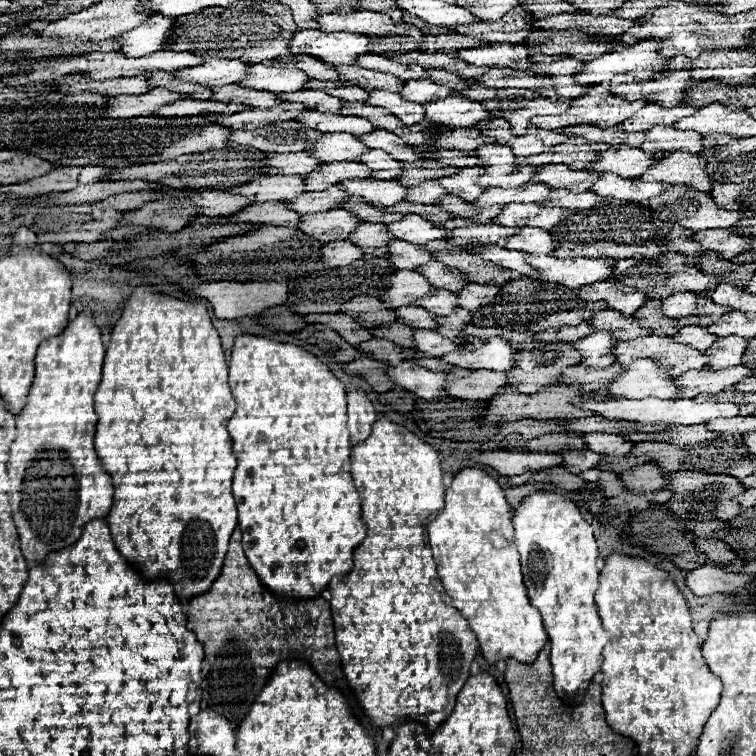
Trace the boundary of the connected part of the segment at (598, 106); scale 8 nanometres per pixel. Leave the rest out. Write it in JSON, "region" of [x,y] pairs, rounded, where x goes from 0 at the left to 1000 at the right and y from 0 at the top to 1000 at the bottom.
{"region":[[[800,122],[798,127],[787,127],[787,130],[782,127],[761,130],[755,132],[755,140],[745,151],[713,153],[713,156],[705,156],[702,164],[708,169],[721,169],[721,172],[739,172],[758,164],[782,164],[792,169],[806,169],[806,167],[821,164],[851,140],[853,140],[851,132],[829,135],[819,127]]]}

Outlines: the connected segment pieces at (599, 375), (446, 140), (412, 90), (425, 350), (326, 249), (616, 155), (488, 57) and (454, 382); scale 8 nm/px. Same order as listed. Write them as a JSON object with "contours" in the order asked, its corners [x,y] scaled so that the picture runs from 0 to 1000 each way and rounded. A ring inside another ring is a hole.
{"contours":[[[[771,481],[747,487],[747,492],[742,492],[742,500],[737,505],[742,508],[803,508],[811,503],[811,497],[816,497],[821,492],[819,484],[806,484],[798,489],[784,489],[776,487]]],[[[599,169],[586,175],[578,185],[575,185],[575,196],[602,196],[610,201],[620,201],[626,196],[634,196],[639,190],[649,190],[655,188],[652,183],[647,185],[647,180],[639,180],[631,169]]],[[[538,106],[533,108],[533,119],[528,122],[533,132],[541,135],[567,135],[567,132],[578,132],[586,127],[597,127],[597,116],[589,111],[573,111],[567,106]]],[[[549,437],[546,439],[546,452],[549,452],[549,460],[557,468],[573,471],[573,474],[581,474],[581,471],[586,471],[591,466],[599,466],[599,463],[610,463],[607,455],[597,452],[594,447],[586,447],[575,437]]],[[[454,317],[454,320],[427,323],[422,341],[427,341],[427,347],[435,354],[448,354],[448,352],[462,352],[464,347],[475,344],[478,339],[480,339],[480,331],[478,328],[472,328],[470,323]]],[[[819,190],[795,201],[779,225],[808,228],[821,235],[843,235],[853,228],[853,222],[858,222],[858,217],[864,217],[861,204],[848,201],[845,196]]],[[[635,57],[620,66],[610,66],[607,77],[628,87],[671,87],[679,93],[700,93],[705,87],[705,82],[697,77],[700,69],[702,63],[694,58]]],[[[628,489],[615,500],[594,500],[589,505],[589,521],[604,529],[647,529],[668,508],[668,492]]]]}

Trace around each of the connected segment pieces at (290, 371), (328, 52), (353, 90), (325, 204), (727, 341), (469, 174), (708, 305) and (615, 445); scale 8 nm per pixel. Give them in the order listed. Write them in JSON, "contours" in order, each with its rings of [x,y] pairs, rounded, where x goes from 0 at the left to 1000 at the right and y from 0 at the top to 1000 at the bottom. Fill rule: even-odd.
{"contours":[[[[313,444],[306,476],[303,476],[303,511],[306,521],[313,532],[313,542],[306,550],[300,561],[300,571],[308,585],[308,601],[313,606],[313,619],[308,627],[308,659],[313,664],[316,675],[316,698],[321,704],[321,728],[332,746],[332,751],[340,757],[345,772],[356,778],[364,788],[380,788],[380,791],[419,791],[438,770],[440,762],[454,765],[467,751],[467,728],[478,722],[478,717],[485,709],[485,698],[478,688],[478,667],[475,653],[464,635],[464,587],[462,587],[462,569],[459,569],[459,529],[456,529],[456,513],[451,503],[443,500],[443,495],[411,466],[403,466],[388,455],[372,455],[361,452],[356,447],[345,444]]],[[[396,40],[396,42],[388,42],[388,53],[382,56],[382,69],[385,71],[406,71],[406,74],[414,74],[414,77],[422,77],[422,79],[430,79],[430,85],[470,85],[470,74],[475,71],[483,71],[485,69],[485,61],[488,61],[491,50],[485,48],[472,48],[472,45],[433,45],[433,42],[422,42],[422,40]]],[[[409,106],[403,112],[403,118],[427,119],[433,124],[446,128],[454,134],[470,135],[483,134],[487,127],[485,119],[480,119],[474,114],[456,111],[442,114],[442,110],[423,108],[422,106]]],[[[438,246],[425,254],[406,254],[403,259],[393,259],[393,265],[380,265],[377,270],[393,283],[417,283],[443,275],[443,270],[451,267],[454,262],[459,262],[459,254]]],[[[962,444],[956,450],[954,447],[946,450],[946,455],[933,463],[933,468],[938,471],[938,481],[933,487],[956,489],[956,487],[980,481],[985,458],[988,458],[988,450],[980,444]]],[[[610,222],[597,233],[589,233],[583,238],[578,238],[594,257],[607,259],[612,267],[628,267],[631,259],[639,254],[639,249],[634,249],[628,243],[631,233],[636,230],[636,222]]],[[[917,386],[890,389],[874,397],[874,410],[882,421],[903,421],[903,418],[922,418],[922,431],[938,431],[940,426],[951,423],[962,410],[959,405],[943,402],[938,392],[925,392]]],[[[769,574],[769,579],[782,598],[800,603],[827,603],[837,590],[819,574]]]]}

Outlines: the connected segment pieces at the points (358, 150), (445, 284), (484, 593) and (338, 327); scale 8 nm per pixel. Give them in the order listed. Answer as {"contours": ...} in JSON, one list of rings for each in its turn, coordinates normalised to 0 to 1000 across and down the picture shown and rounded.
{"contours":[[[[443,175],[443,177],[427,177],[422,185],[417,185],[409,196],[406,204],[417,206],[422,214],[443,214],[443,212],[470,212],[488,196],[475,188],[467,177],[456,175]]],[[[570,344],[570,347],[549,354],[549,360],[554,360],[557,365],[562,365],[565,373],[567,373],[573,381],[583,381],[583,384],[604,386],[610,378],[618,376],[618,370],[610,365],[610,360],[591,354],[589,349],[583,349],[583,347],[578,347],[578,344]]],[[[631,619],[610,622],[597,646],[589,653],[589,672],[578,688],[565,696],[567,720],[578,743],[578,762],[597,791],[599,804],[610,810],[610,815],[620,823],[628,836],[639,870],[655,881],[660,873],[684,873],[689,878],[705,876],[716,857],[724,852],[724,836],[716,823],[716,812],[702,802],[697,791],[697,780],[692,772],[687,730],[679,722],[679,693],[676,693],[676,672],[668,661],[668,653],[657,635],[652,635],[644,624]]],[[[409,415],[409,418],[403,418],[403,426],[406,429],[430,429],[467,458],[491,447],[491,437],[478,434],[475,426],[470,426],[459,415]]]]}

